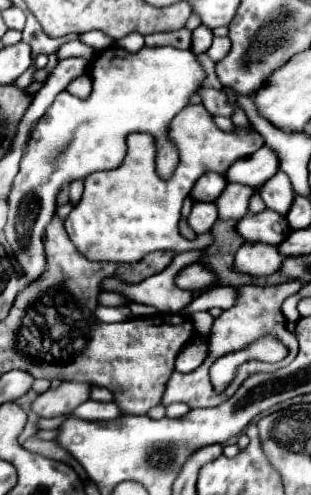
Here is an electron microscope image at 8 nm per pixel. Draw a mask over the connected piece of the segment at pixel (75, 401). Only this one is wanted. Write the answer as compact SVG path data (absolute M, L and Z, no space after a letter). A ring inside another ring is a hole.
M64 381L54 389L48 389L46 393L38 395L32 403L32 411L38 417L60 417L70 415L78 405L90 399L90 385L88 383L76 383L76 381Z

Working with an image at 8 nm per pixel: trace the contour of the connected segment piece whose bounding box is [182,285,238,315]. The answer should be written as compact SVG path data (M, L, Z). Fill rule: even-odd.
M212 287L212 289L206 289L202 291L198 297L194 297L194 301L190 305L186 305L182 309L184 315L192 315L196 311L208 311L212 307L220 307L220 309L228 309L232 305L236 305L238 293L236 293L236 287Z

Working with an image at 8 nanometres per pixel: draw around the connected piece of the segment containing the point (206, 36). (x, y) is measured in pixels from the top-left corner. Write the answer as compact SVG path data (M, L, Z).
M200 25L200 27L194 29L194 33L192 33L192 51L194 51L196 55L208 51L208 47L212 45L212 39L214 39L212 31L206 29L204 25Z

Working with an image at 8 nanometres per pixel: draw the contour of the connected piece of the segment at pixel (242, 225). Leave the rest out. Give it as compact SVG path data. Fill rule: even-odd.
M262 211L256 215L248 215L244 219L240 219L238 223L238 233L244 239L254 239L254 241L266 241L272 245L280 245L288 233L290 233L290 225L286 221L286 217L282 217L276 211Z

